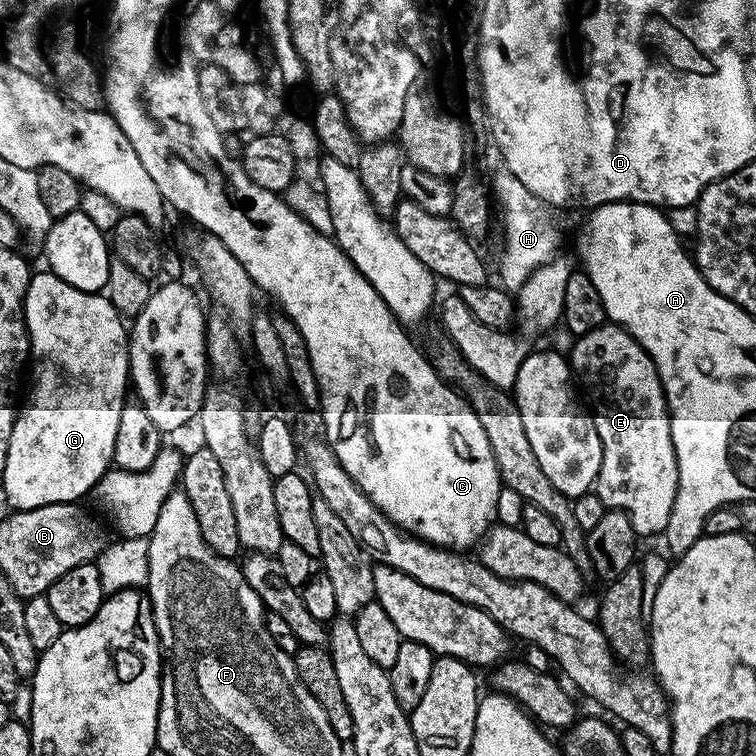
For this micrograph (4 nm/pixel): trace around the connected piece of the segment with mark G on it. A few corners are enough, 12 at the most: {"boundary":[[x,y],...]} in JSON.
{"boundary":[[51,270],[24,295],[32,393],[13,509],[83,501],[130,390],[107,295]]}

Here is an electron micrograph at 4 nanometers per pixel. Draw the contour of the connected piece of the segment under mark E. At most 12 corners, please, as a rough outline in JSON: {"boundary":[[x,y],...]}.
{"boundary":[[611,322],[572,375],[602,442],[594,491],[637,537],[674,510],[678,458],[654,362]]}

